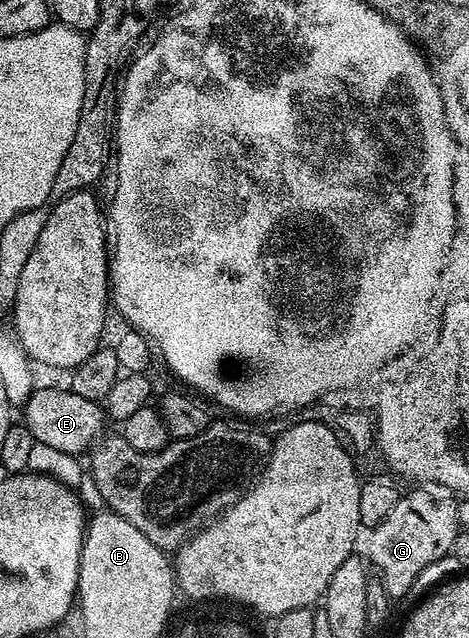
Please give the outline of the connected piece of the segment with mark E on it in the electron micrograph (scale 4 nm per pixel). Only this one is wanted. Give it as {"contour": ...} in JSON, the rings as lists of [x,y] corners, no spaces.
{"contour":[[[35,388],[24,406],[26,419],[24,426],[37,444],[52,447],[56,451],[82,455],[103,436],[102,421],[104,409],[92,399],[80,399],[80,395],[71,393],[69,388],[42,389]]]}

